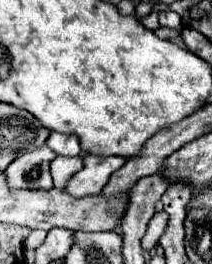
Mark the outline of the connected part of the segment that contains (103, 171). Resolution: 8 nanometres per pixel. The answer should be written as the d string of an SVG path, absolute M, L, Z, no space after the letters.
M86 155L82 161L84 161L84 167L76 175L72 175L64 187L64 191L76 199L98 195L102 187L108 183L110 175L126 163L122 157L100 159L98 155Z

